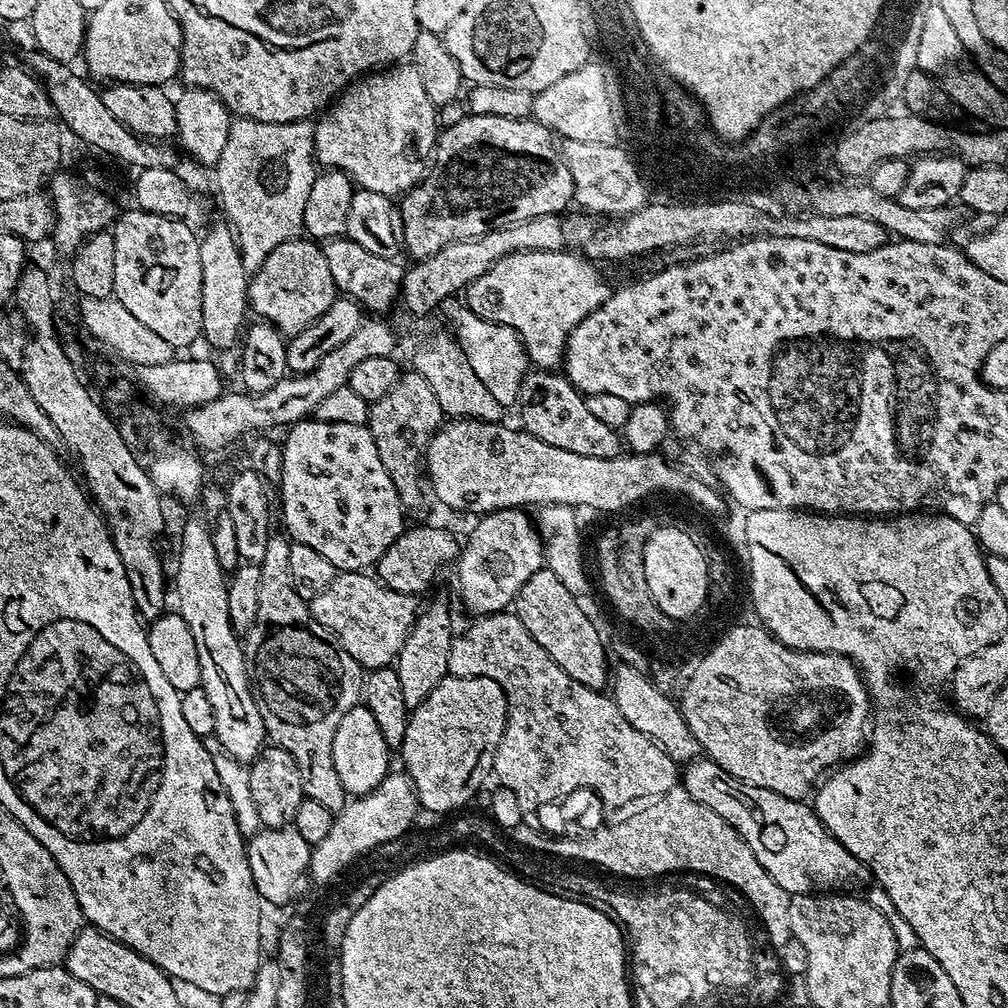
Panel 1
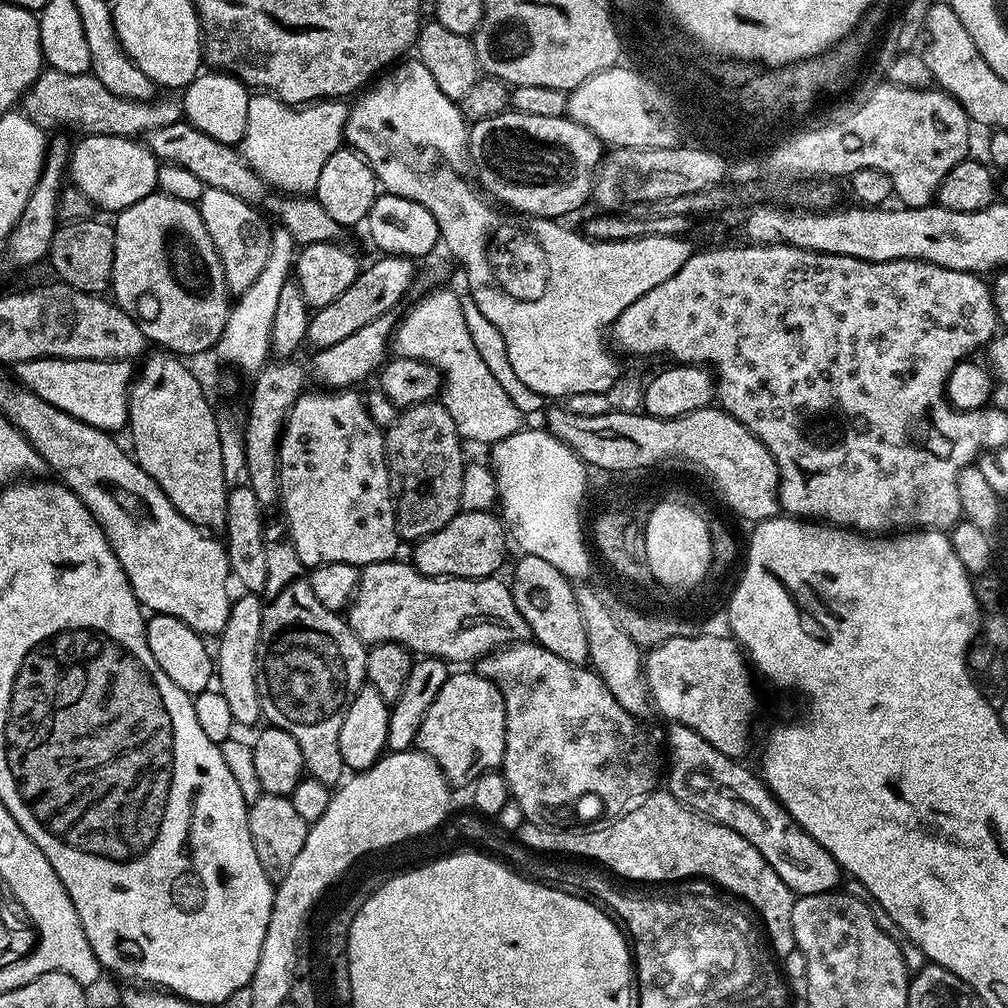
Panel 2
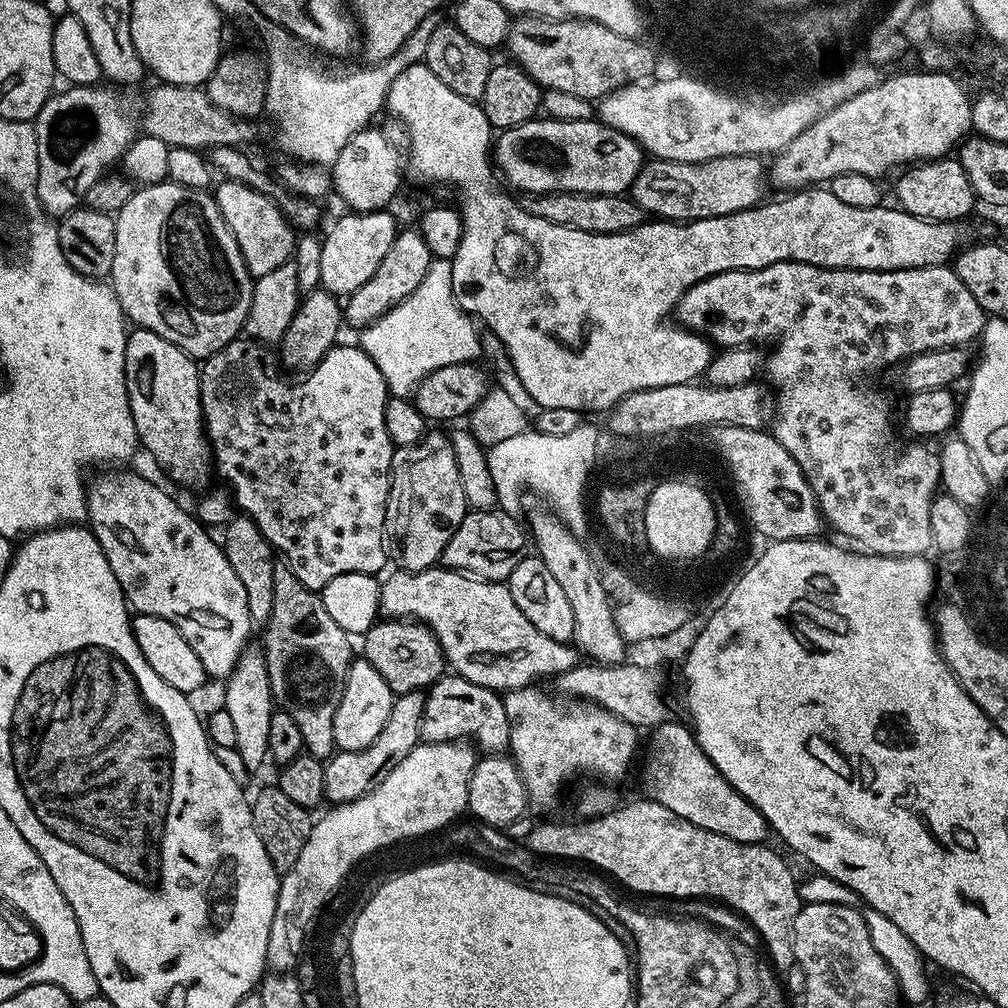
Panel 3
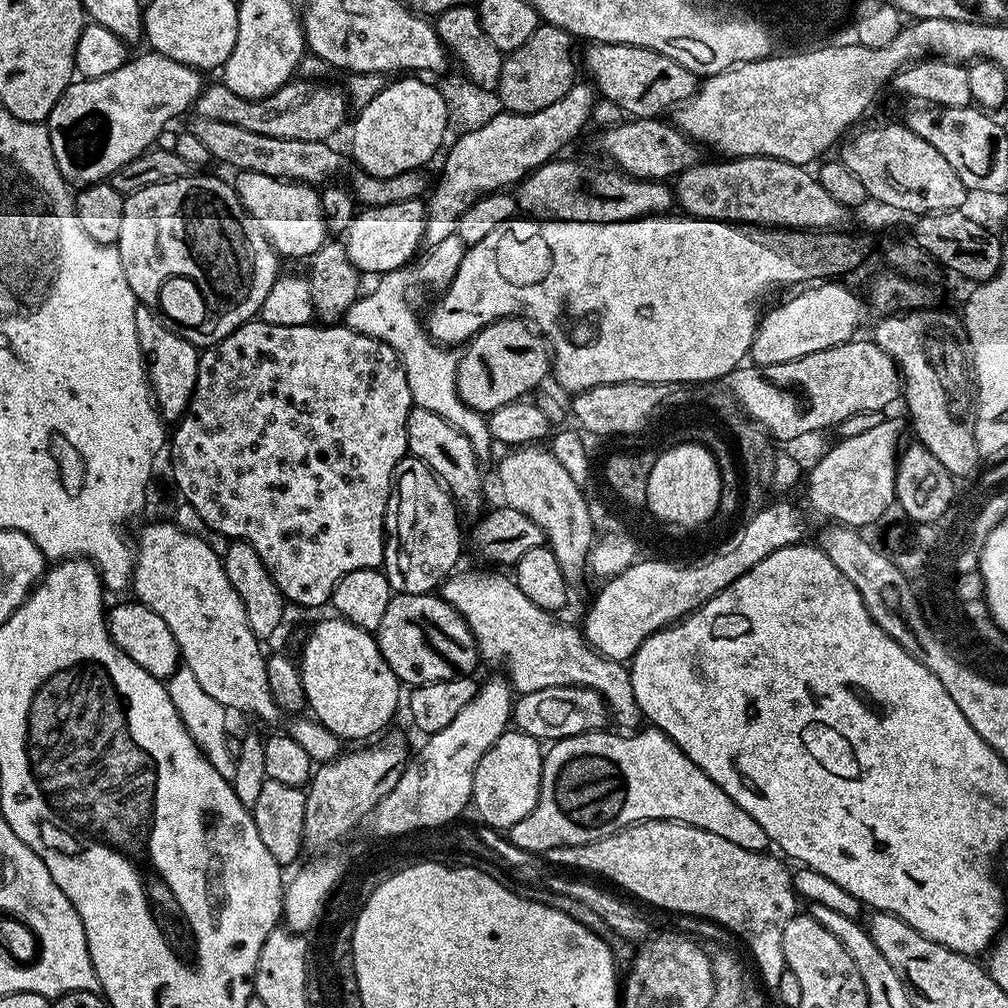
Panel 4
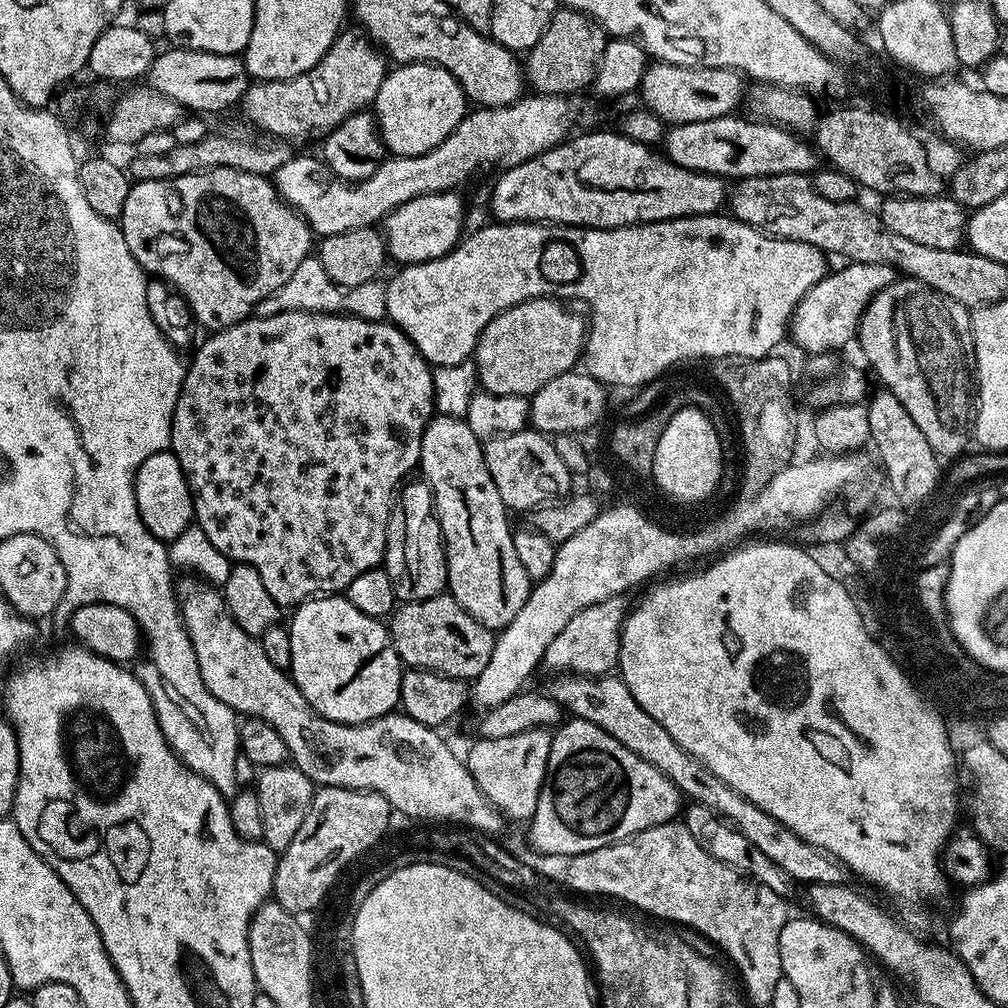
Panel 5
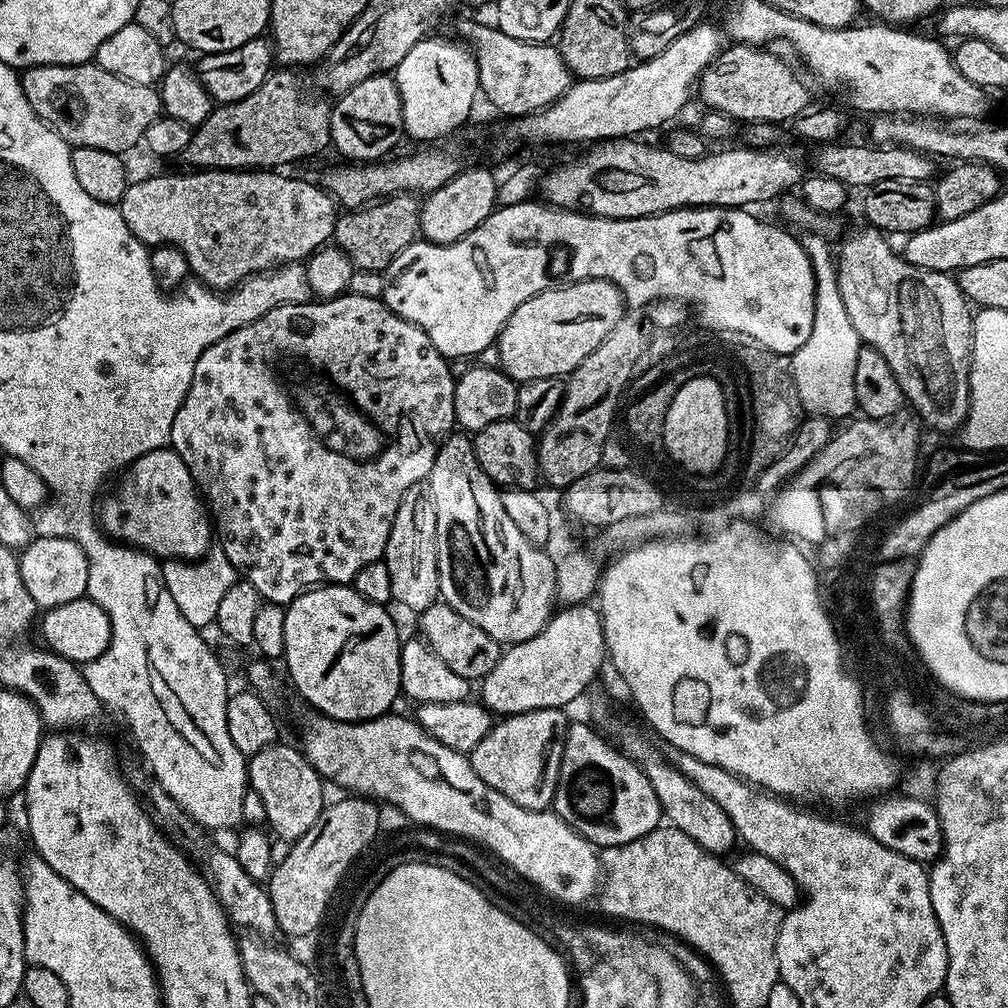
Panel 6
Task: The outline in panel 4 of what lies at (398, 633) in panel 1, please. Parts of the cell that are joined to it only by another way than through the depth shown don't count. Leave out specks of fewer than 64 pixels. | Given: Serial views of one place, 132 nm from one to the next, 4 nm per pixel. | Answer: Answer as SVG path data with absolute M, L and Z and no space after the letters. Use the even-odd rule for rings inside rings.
M457 571L448 577L442 585L442 595L445 602L454 606L458 614L470 626L470 630L476 639L476 651L481 661L489 660L492 664L505 664L508 667L507 675L510 683L517 693L533 692L534 690L546 690L546 686L578 686L589 688L608 703L608 711L621 724L624 730L632 730L641 723L642 713L638 702L634 698L634 686L632 674L627 663L606 658L600 652L596 652L588 645L583 631L572 624L563 624L551 612L543 612L522 590L516 585L515 579L499 576L499 571L490 572L463 572Z

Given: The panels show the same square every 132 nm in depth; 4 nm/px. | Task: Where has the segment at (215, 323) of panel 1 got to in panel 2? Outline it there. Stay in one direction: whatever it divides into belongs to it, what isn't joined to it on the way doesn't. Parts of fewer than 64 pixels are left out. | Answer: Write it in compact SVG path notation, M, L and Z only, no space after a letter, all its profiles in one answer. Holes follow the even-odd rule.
M205 188L202 198L198 202L202 220L206 222L206 230L210 230L210 238L220 254L220 261L226 274L228 291L232 294L245 292L254 286L254 278L262 274L266 266L266 258L270 258L273 229L268 228L265 213L252 204L242 202L230 190Z

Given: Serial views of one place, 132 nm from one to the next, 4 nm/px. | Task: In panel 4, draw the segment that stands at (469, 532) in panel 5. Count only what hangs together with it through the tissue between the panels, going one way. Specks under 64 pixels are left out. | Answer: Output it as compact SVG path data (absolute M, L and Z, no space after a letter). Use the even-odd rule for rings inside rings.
M413 406L406 418L406 438L409 453L419 458L426 466L430 466L432 473L452 493L457 505L464 507L465 504L468 508L479 506L480 487L484 484L483 478L480 477L482 461L476 457L474 446L470 446L470 438L466 438L466 434L454 430L454 426L446 422L446 418L441 418L431 410Z

